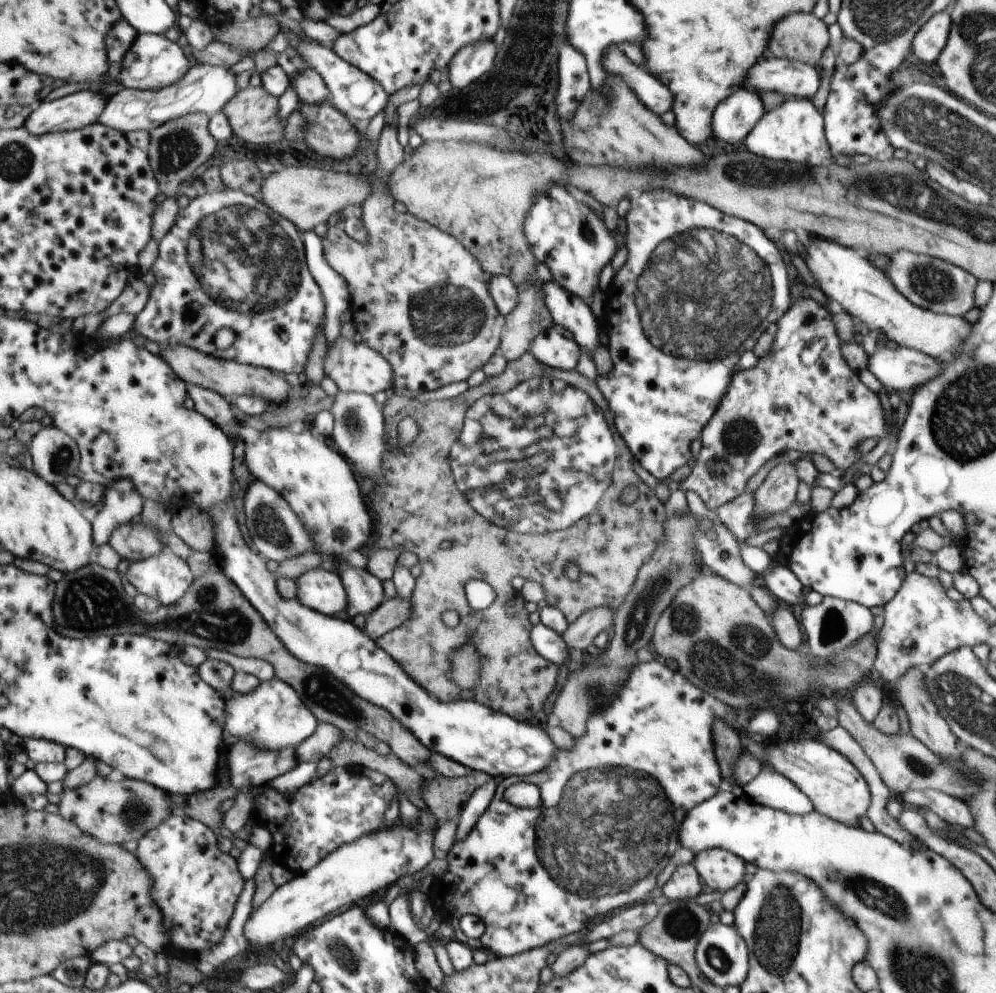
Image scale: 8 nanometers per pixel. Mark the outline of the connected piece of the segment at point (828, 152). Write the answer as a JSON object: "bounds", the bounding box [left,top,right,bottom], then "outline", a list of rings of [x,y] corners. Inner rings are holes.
{"bounds":[743,98,834,167],"outline":[[[789,98],[782,106],[766,111],[746,136],[743,149],[773,161],[800,166],[824,167],[834,163],[833,150],[822,130],[822,114],[816,112],[816,106],[810,99]]]}

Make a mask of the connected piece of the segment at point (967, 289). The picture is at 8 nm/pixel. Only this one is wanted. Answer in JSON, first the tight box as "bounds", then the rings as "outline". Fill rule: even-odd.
{"bounds":[886,250,976,316],"outline":[[[902,250],[894,252],[886,264],[886,276],[894,282],[898,292],[909,301],[923,309],[930,309],[938,314],[962,316],[974,304],[974,286],[976,277],[966,269],[938,257]]]}

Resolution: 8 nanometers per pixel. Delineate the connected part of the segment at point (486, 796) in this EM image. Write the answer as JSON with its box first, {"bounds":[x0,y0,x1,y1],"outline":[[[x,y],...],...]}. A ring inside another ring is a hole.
{"bounds":[455,777,497,842],"outline":[[[491,777],[484,786],[477,788],[466,801],[460,813],[460,823],[456,830],[455,842],[464,840],[470,834],[474,824],[478,822],[480,815],[488,808],[490,801],[493,800],[497,783],[494,782],[494,777]]]}

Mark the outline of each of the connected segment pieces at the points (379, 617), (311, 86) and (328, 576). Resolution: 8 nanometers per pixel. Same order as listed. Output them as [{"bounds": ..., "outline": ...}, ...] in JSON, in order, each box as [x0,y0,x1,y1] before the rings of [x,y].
[{"bounds":[364,598,412,641],"outline":[[[386,598],[380,607],[368,618],[364,632],[368,633],[374,641],[387,632],[402,626],[412,616],[411,598]]]},{"bounds":[291,68,331,104],"outline":[[[314,68],[302,70],[300,74],[291,78],[291,82],[294,82],[304,104],[324,104],[331,101],[330,86],[324,80],[324,76]]]},{"bounds":[297,565,350,617],"outline":[[[324,565],[306,572],[297,581],[298,600],[302,604],[333,617],[349,609],[350,595],[345,581]]]}]

